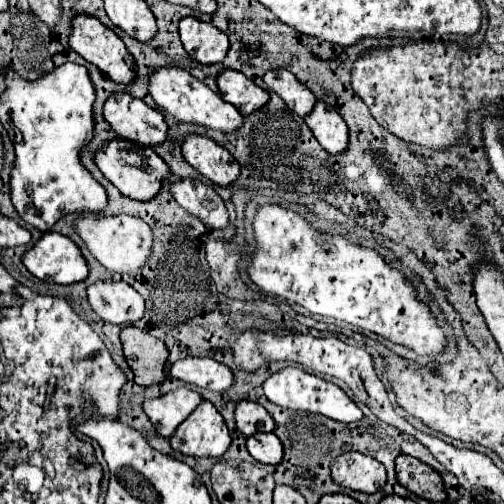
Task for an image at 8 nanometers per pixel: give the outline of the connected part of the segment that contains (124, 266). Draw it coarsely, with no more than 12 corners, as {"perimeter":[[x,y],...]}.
{"perimeter":[[135,216],[81,218],[77,234],[111,272],[141,270],[153,232]]}

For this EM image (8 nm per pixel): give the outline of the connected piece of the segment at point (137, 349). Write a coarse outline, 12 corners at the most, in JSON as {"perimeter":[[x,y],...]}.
{"perimeter":[[129,326],[121,342],[139,386],[165,382],[169,350]]}

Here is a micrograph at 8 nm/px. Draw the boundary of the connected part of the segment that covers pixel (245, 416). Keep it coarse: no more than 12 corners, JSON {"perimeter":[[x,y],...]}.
{"perimeter":[[239,402],[237,428],[249,438],[273,432],[271,414],[255,402]]}

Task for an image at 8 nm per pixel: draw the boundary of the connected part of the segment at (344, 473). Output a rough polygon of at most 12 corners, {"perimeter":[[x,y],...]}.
{"perimeter":[[359,452],[339,456],[333,480],[373,494],[387,482],[381,462]]}

